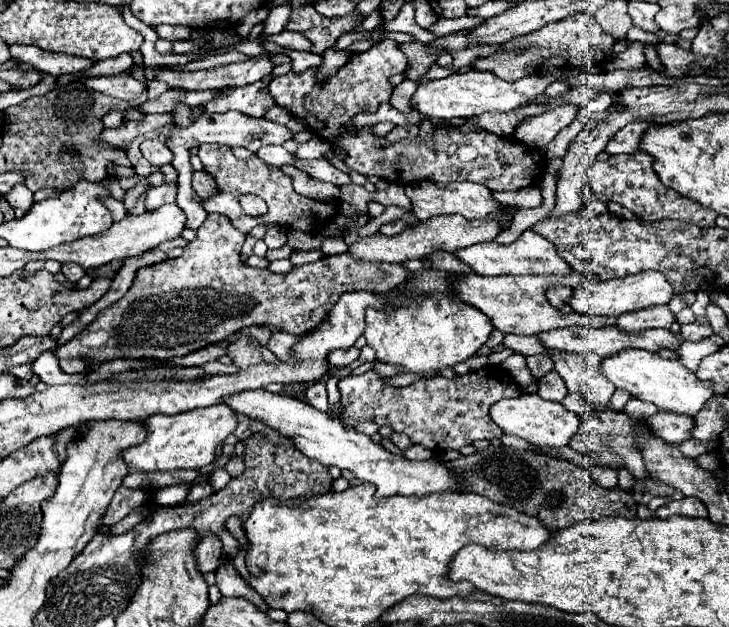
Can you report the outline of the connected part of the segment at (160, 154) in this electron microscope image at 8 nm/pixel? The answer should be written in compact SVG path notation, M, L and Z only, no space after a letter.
M145 140L141 144L141 152L157 168L161 168L163 164L169 164L173 160L173 152L159 140Z

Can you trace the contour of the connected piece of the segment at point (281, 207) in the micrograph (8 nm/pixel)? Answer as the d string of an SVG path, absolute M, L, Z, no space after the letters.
M203 144L199 148L197 154L203 162L203 170L209 172L215 182L217 182L217 194L209 196L207 200L203 200L203 208L205 212L219 212L225 214L235 228L239 228L245 234L245 212L239 206L239 196L243 194L257 194L261 196L267 206L269 212L263 216L265 224L277 224L283 226L287 230L303 230L303 232L321 232L323 224L331 222L333 216L339 212L339 204L333 202L319 202L319 200L307 200L299 194L295 194L293 190L293 180L291 176L283 174L279 168L275 166L267 166L263 160L259 160L257 156L251 156L249 160L237 160L231 152L231 148L227 146L215 146L215 144Z

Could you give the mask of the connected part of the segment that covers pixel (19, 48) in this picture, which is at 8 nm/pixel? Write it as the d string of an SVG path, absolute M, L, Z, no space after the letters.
M11 44L9 52L13 58L17 58L19 62L25 62L29 66L33 66L35 70L53 74L55 78L61 74L71 74L71 72L81 72L93 66L91 60L83 60L77 56L59 56L55 52L43 52L39 48L31 48L25 44Z

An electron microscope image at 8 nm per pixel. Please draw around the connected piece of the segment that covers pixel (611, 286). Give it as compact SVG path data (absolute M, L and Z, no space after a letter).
M639 272L635 276L627 278L615 278L615 280L603 280L599 284L585 284L583 288L577 288L573 292L573 298L569 300L569 306L581 314L589 316L619 316L625 312L635 312L639 308L649 306L661 306L667 304L673 298L673 286L667 282L663 272Z

